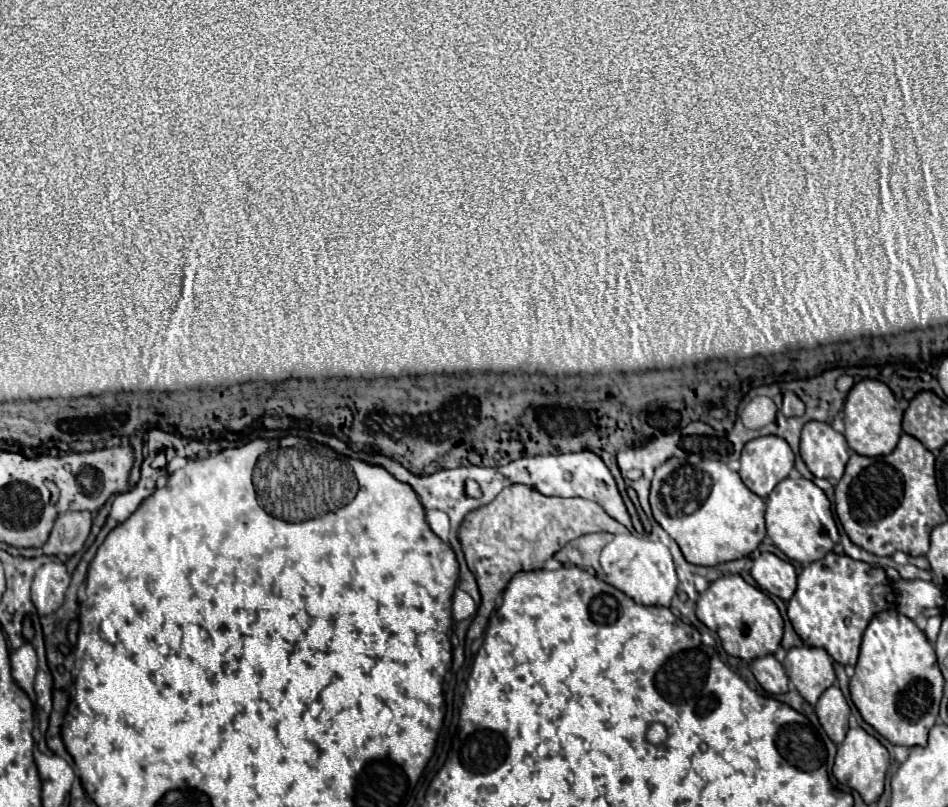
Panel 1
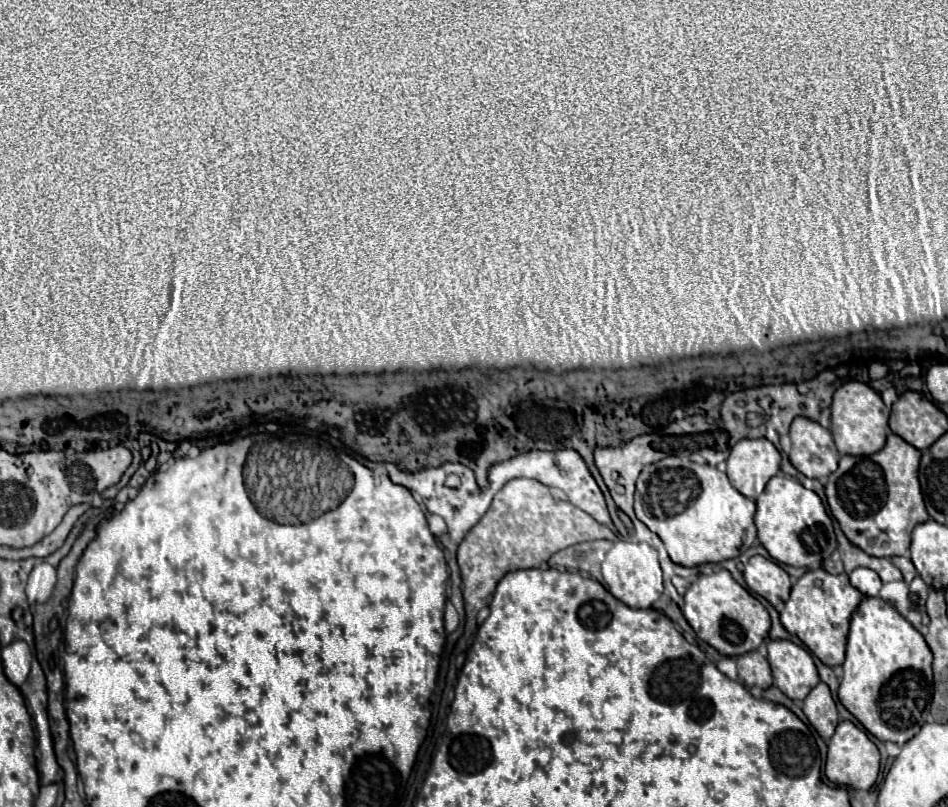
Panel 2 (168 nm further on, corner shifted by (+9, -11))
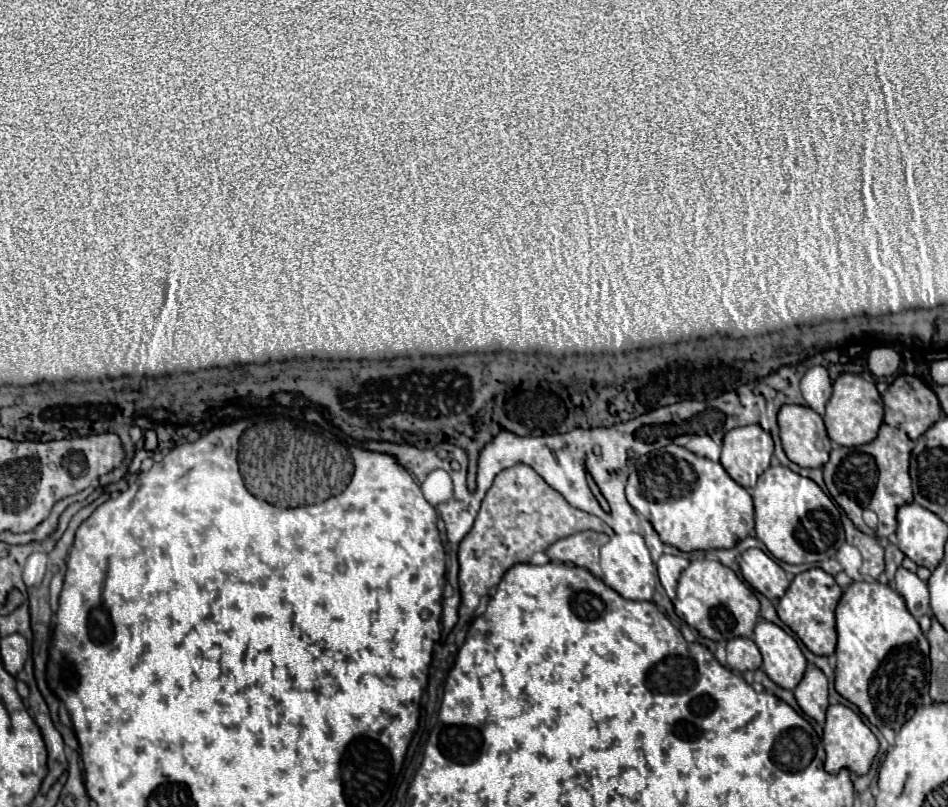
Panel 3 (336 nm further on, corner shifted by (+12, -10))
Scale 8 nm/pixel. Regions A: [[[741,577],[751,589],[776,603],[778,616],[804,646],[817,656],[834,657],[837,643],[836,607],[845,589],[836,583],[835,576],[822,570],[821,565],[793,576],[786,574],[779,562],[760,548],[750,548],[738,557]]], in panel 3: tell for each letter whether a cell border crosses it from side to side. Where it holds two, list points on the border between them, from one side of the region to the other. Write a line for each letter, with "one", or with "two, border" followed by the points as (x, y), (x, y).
A: two, border (790, 577), (788, 587), (777, 602)

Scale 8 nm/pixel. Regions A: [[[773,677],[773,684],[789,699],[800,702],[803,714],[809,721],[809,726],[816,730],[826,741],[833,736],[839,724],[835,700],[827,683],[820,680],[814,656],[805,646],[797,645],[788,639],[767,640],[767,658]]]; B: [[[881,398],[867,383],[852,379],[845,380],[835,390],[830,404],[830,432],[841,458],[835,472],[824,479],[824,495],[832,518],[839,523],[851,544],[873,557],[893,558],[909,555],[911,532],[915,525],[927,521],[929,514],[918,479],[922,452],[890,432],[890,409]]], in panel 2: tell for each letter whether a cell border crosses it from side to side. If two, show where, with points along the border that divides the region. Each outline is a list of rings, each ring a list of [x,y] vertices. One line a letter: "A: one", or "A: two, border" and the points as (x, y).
A: two, border (819, 679), (809, 691), (801, 703)
B: two, border (889, 431), (883, 446), (879, 450), (871, 454), (843, 454), (841, 456)

